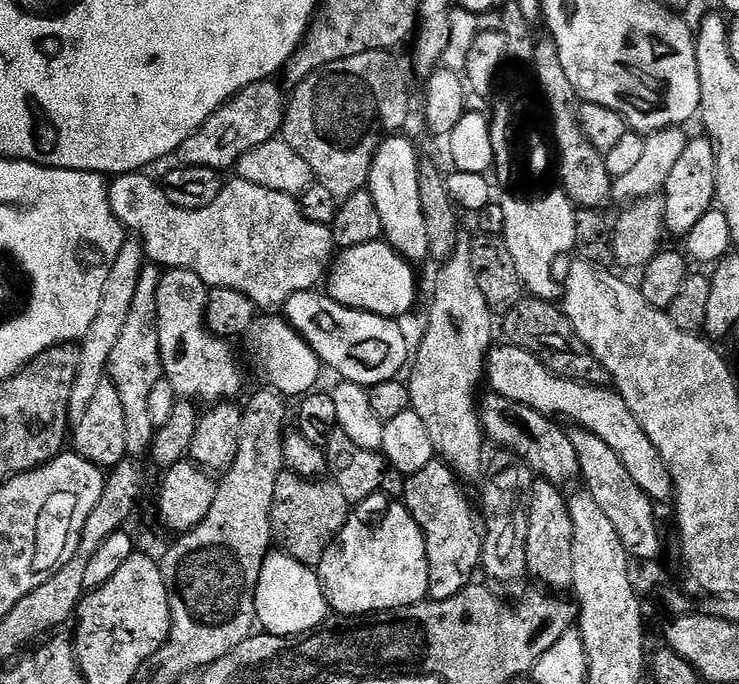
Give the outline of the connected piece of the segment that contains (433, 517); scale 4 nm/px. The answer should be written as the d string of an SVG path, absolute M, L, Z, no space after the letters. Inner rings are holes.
M433 462L403 481L402 503L424 535L425 558L428 559L428 600L454 598L454 594L458 594L463 588L468 587L470 581L475 577L472 575L478 572L482 564L482 532L478 527L478 512L473 501L471 504L464 497L464 492L456 480L459 480L457 473L453 472L447 464Z

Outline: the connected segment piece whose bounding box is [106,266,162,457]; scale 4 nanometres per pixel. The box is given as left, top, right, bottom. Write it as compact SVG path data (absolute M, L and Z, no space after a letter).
M145 266L142 270L134 302L130 302L130 314L126 314L126 326L122 326L122 334L118 334L118 342L108 359L106 376L118 392L126 422L126 446L133 457L143 452L145 455L151 449L154 435L148 403L154 386L162 380L160 347L156 341L156 290L161 275L161 269L156 266Z

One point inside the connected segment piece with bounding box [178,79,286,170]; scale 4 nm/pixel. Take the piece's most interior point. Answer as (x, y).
(248, 120)

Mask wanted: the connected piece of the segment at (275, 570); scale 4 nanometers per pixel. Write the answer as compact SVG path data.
M279 550L263 557L254 580L254 599L256 624L270 636L297 636L314 630L330 616L319 575L309 565Z

